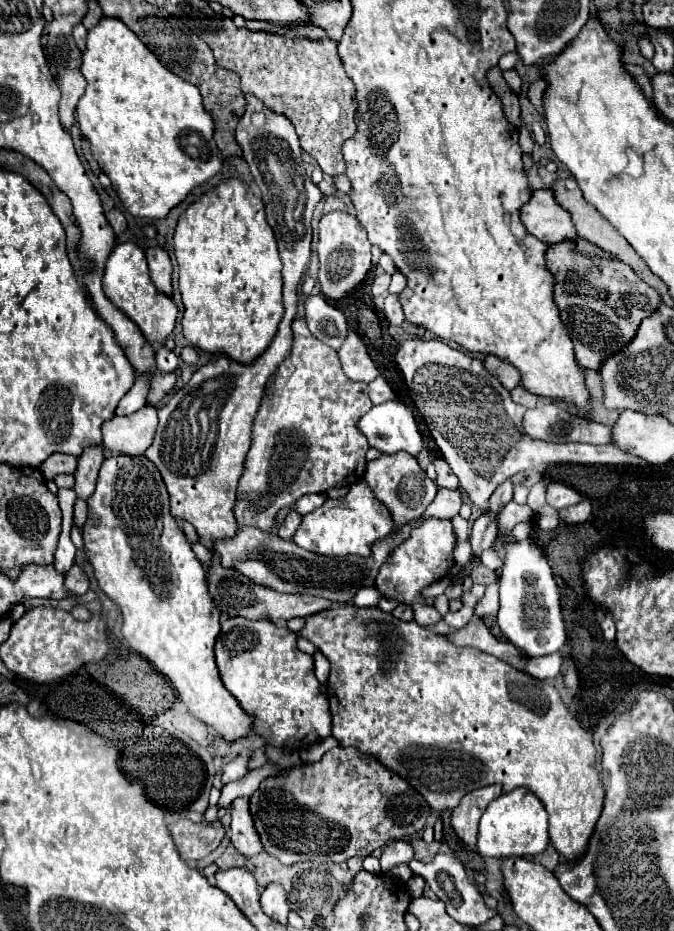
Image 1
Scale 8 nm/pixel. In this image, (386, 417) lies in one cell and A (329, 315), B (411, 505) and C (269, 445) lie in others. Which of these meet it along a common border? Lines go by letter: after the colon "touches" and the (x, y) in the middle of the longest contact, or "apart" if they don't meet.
A: apart
B: touches (400, 451)
C: touches (361, 430)

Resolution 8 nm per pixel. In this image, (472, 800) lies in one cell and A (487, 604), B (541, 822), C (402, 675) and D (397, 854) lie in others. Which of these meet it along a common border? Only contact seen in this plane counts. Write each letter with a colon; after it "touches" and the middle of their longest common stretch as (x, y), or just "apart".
A: apart
B: touches (481, 816)
C: touches (476, 789)
D: apart

